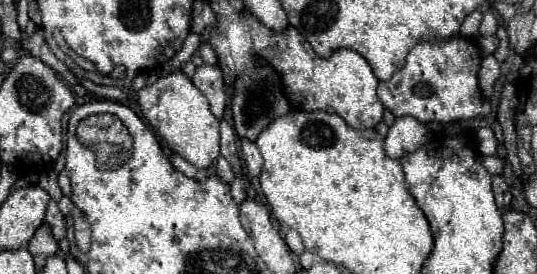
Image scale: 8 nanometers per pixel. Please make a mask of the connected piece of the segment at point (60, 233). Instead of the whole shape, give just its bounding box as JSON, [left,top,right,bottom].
[46,201,66,239]

